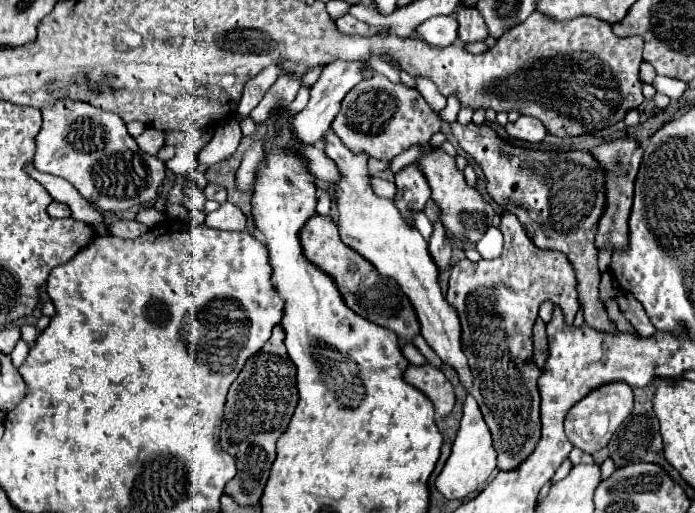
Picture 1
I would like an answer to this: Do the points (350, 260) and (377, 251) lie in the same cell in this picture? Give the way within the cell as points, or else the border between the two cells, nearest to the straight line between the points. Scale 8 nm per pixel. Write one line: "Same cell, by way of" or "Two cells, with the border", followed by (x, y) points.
Two cells, with the border (337, 223), (342, 241), (346, 245), (352, 246), (352, 249), (355, 249), (362, 257), (370, 261), (380, 275), (393, 279), (395, 284), (399, 285)

